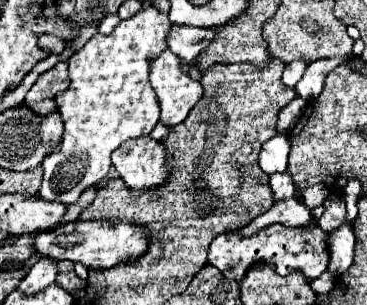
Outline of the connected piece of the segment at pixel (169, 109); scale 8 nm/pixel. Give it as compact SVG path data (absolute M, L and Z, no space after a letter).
M169 48L151 60L149 84L153 86L161 108L159 122L167 126L181 124L203 96L201 84L189 78L183 68L183 60L179 60Z

